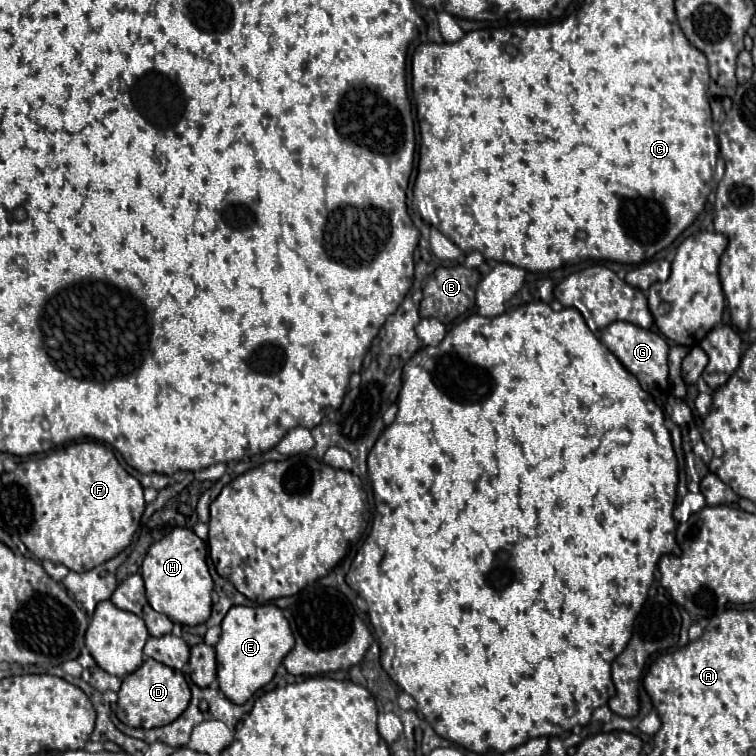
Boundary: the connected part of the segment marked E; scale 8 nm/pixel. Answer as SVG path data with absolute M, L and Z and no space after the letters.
M273 603L257 605L257 607L235 605L227 611L221 627L223 627L223 633L215 647L219 689L225 693L229 701L241 705L257 689L261 689L273 679L283 657L293 647L293 633L281 609Z

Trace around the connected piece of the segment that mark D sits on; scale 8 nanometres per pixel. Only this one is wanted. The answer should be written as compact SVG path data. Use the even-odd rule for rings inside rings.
M147 659L137 671L127 675L123 679L123 685L119 689L119 721L123 721L129 727L163 727L173 723L189 705L191 691L181 671L169 669L167 665L161 665L159 661Z

